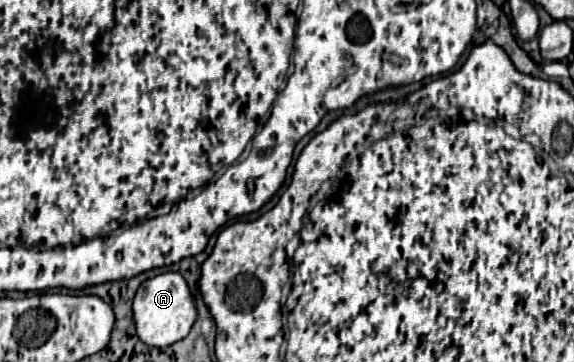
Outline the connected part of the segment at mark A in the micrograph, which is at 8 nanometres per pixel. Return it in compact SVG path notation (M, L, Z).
M164 272L140 284L134 296L134 322L138 338L148 346L170 346L188 336L196 320L196 306L186 286L186 280L178 272Z

